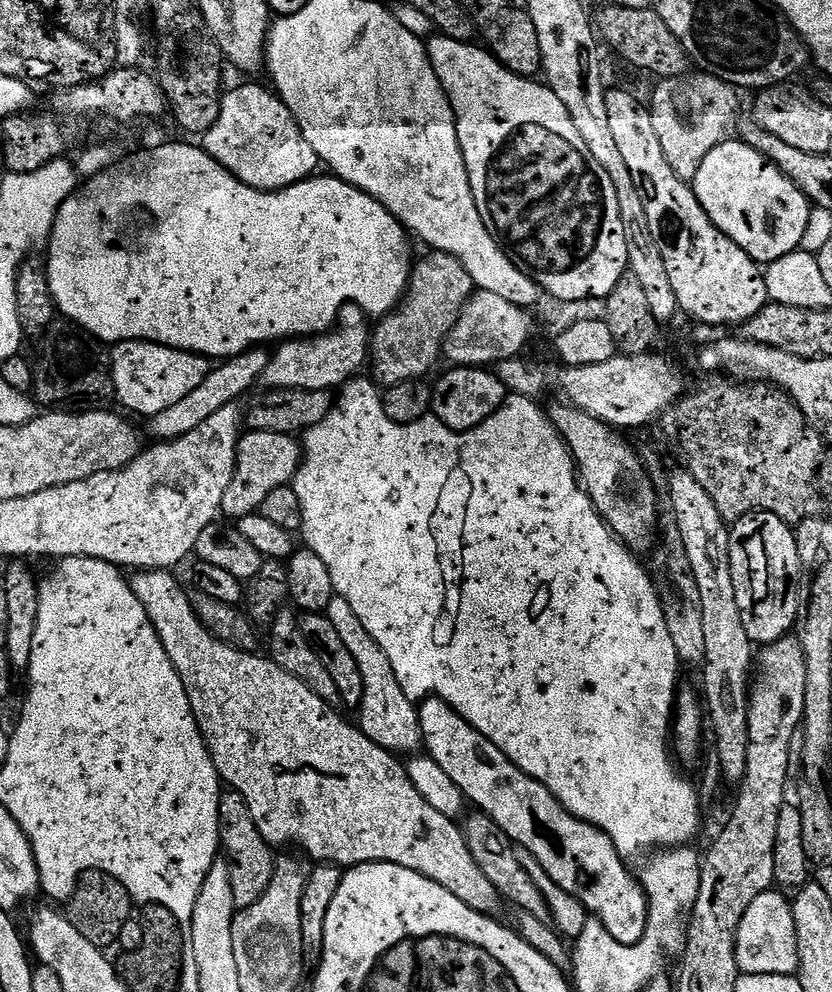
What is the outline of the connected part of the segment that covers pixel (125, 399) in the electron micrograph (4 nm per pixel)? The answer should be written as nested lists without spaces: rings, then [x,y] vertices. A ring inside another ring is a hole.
[[[127,340],[125,344],[115,345],[110,359],[118,404],[145,418],[162,414],[162,410],[174,406],[174,402],[182,402],[182,398],[186,398],[186,394],[200,384],[206,371],[203,356],[175,348],[149,346],[142,340]]]

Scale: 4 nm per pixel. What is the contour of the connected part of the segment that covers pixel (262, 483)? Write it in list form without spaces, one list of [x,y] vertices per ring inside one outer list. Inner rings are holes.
[[[245,431],[236,450],[236,473],[230,486],[226,486],[221,513],[225,517],[232,516],[231,519],[237,521],[243,516],[249,516],[251,512],[259,512],[270,490],[289,487],[295,480],[301,459],[302,444],[295,435]]]

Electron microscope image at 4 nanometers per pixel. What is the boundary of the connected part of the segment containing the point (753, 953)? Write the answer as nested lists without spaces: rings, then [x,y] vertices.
[[[780,890],[758,894],[758,898],[750,902],[750,910],[746,910],[736,930],[736,965],[746,976],[754,974],[791,976],[797,971],[798,964],[794,914],[789,897]]]

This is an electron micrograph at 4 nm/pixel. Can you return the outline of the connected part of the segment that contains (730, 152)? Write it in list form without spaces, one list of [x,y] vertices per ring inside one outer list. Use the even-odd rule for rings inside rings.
[[[728,138],[717,145],[706,155],[691,185],[716,229],[761,265],[770,265],[803,245],[813,205],[789,176],[743,140]]]

